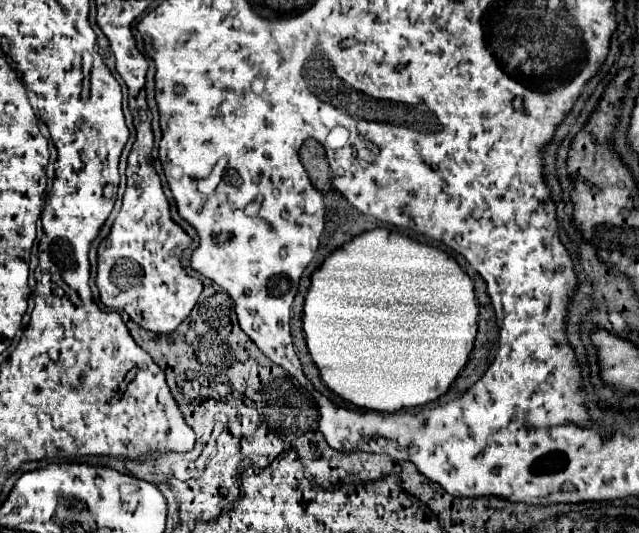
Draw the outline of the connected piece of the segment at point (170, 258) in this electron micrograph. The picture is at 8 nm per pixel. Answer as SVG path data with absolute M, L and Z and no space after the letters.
M137 123L135 127L137 141L127 159L123 205L107 237L109 243L99 247L97 289L105 307L125 311L137 325L149 331L171 333L195 307L203 283L197 277L189 277L181 265L181 253L193 239L171 219L171 205L151 163L151 123Z

